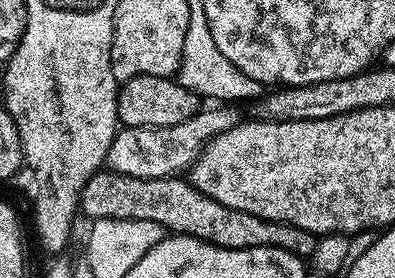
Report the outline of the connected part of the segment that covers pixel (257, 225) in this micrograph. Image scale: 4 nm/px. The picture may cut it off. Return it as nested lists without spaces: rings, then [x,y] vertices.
[[[102,170],[83,186],[81,191],[80,215],[90,216],[90,221],[111,219],[142,219],[158,223],[173,234],[194,236],[217,244],[220,248],[247,250],[248,248],[278,248],[302,258],[312,257],[319,239],[318,233],[303,230],[283,222],[259,218],[259,214],[247,214],[247,210],[235,210],[207,198],[192,182],[181,176],[163,178],[131,178],[118,172]]]

